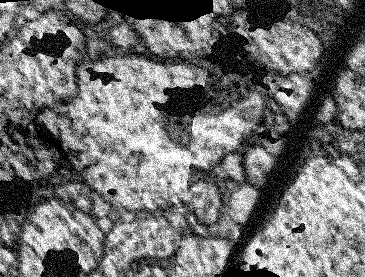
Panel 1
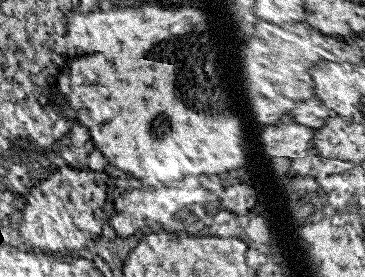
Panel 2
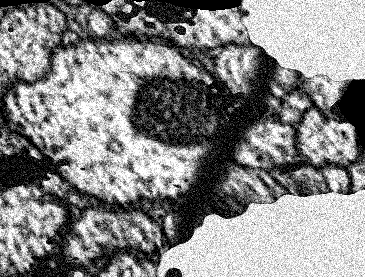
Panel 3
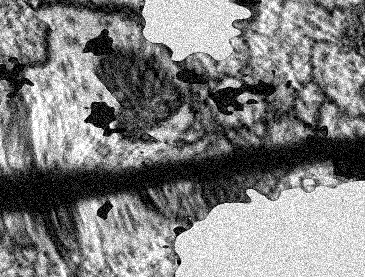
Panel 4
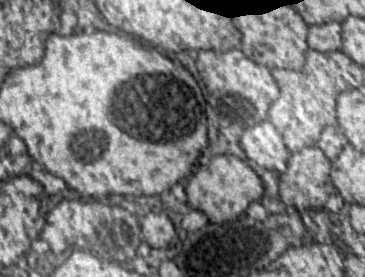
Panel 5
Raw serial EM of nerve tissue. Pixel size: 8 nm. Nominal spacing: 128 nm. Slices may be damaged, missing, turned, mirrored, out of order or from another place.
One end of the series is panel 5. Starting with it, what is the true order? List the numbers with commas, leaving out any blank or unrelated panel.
5, 2, 3, 4, 1

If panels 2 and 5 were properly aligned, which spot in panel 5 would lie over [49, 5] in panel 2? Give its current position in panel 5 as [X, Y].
[30, 25]

